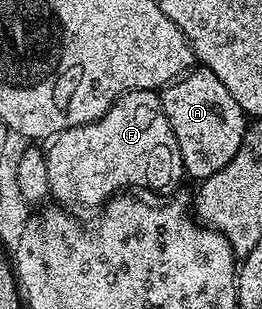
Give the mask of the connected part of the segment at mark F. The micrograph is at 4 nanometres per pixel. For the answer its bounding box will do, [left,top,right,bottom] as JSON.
[46,91,186,208]

